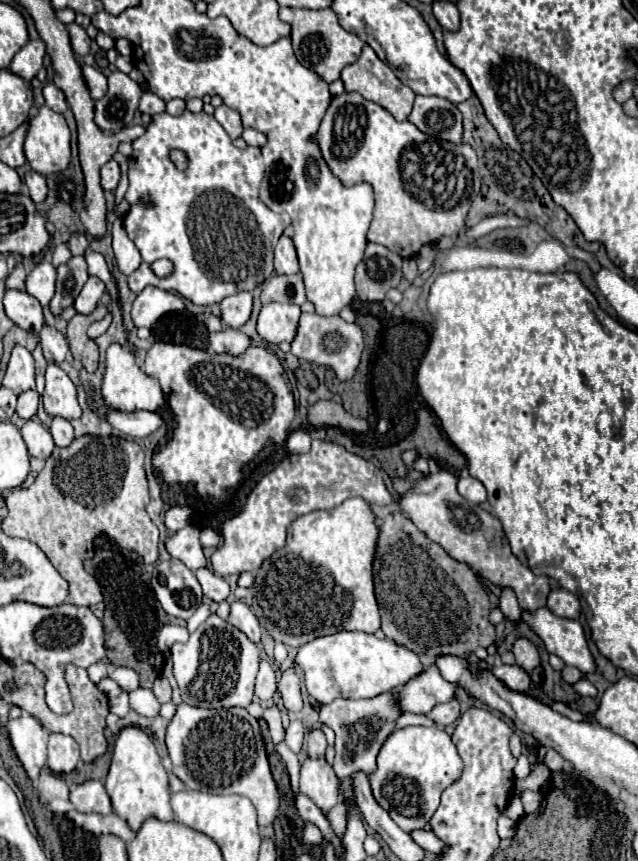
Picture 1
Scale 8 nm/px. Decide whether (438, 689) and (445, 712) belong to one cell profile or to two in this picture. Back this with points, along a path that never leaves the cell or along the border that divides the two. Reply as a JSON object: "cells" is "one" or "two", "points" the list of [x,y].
{"cells":"two","points":[[427,714],[430,713],[430,711],[440,703],[448,703],[448,701],[457,700]]}

